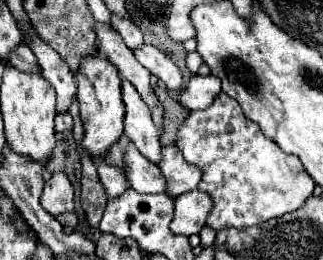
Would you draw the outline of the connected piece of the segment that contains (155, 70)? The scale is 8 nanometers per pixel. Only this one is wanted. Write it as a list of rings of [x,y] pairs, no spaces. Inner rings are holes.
[[[143,45],[141,49],[135,49],[133,53],[145,69],[149,69],[161,83],[165,83],[165,87],[169,91],[183,89],[183,75],[179,71],[179,67],[169,59],[169,55],[165,55],[163,51],[159,51],[153,45]]]

